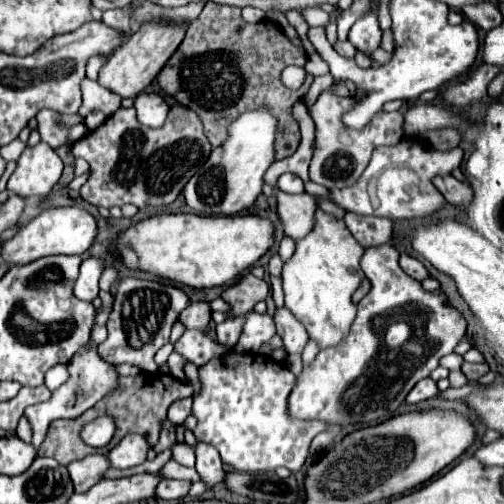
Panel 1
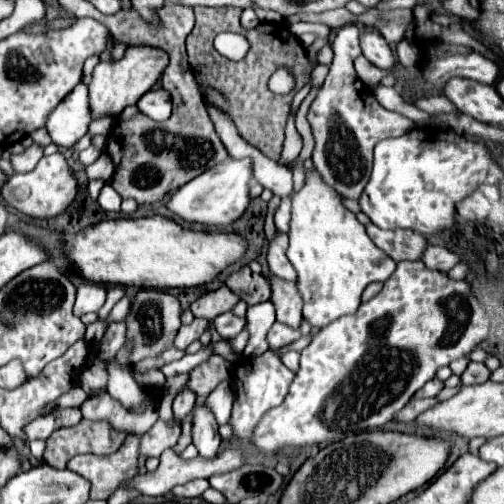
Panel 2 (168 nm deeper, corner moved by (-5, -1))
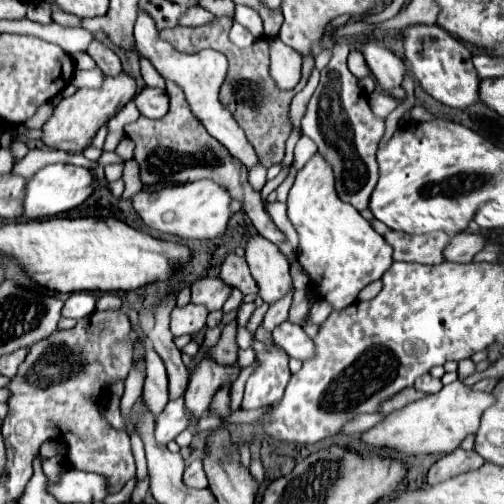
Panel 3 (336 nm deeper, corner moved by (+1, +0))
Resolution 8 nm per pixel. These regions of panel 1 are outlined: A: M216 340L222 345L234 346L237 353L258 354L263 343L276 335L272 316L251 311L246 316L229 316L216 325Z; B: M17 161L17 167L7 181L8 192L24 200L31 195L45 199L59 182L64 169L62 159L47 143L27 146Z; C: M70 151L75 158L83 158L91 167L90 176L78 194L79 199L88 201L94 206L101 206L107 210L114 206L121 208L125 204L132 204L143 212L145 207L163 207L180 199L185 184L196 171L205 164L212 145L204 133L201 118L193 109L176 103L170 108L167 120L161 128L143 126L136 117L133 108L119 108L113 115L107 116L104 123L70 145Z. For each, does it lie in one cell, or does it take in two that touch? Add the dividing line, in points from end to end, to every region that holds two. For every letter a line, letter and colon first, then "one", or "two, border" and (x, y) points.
A: two, border (246, 316), (240, 336), (234, 346)
B: one
C: one

